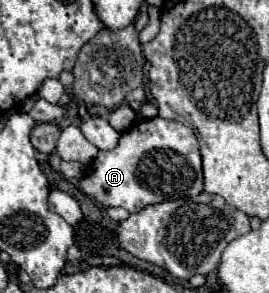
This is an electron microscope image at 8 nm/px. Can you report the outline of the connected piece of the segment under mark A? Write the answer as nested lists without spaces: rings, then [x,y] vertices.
[[[162,117],[138,121],[130,131],[120,135],[114,149],[98,153],[90,173],[82,179],[80,189],[104,207],[124,207],[130,213],[140,211],[146,205],[178,199],[178,195],[194,197],[202,193],[202,155],[194,129]]]

